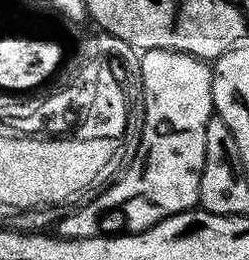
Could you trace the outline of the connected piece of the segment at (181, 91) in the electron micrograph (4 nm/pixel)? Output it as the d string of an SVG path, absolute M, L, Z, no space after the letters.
M173 49L144 51L139 55L139 63L144 85L145 117L135 156L119 178L95 200L58 221L58 234L62 238L84 239L104 233L144 231L165 217L192 210L199 202L201 169L205 165L205 129L213 118L211 67L202 59Z

